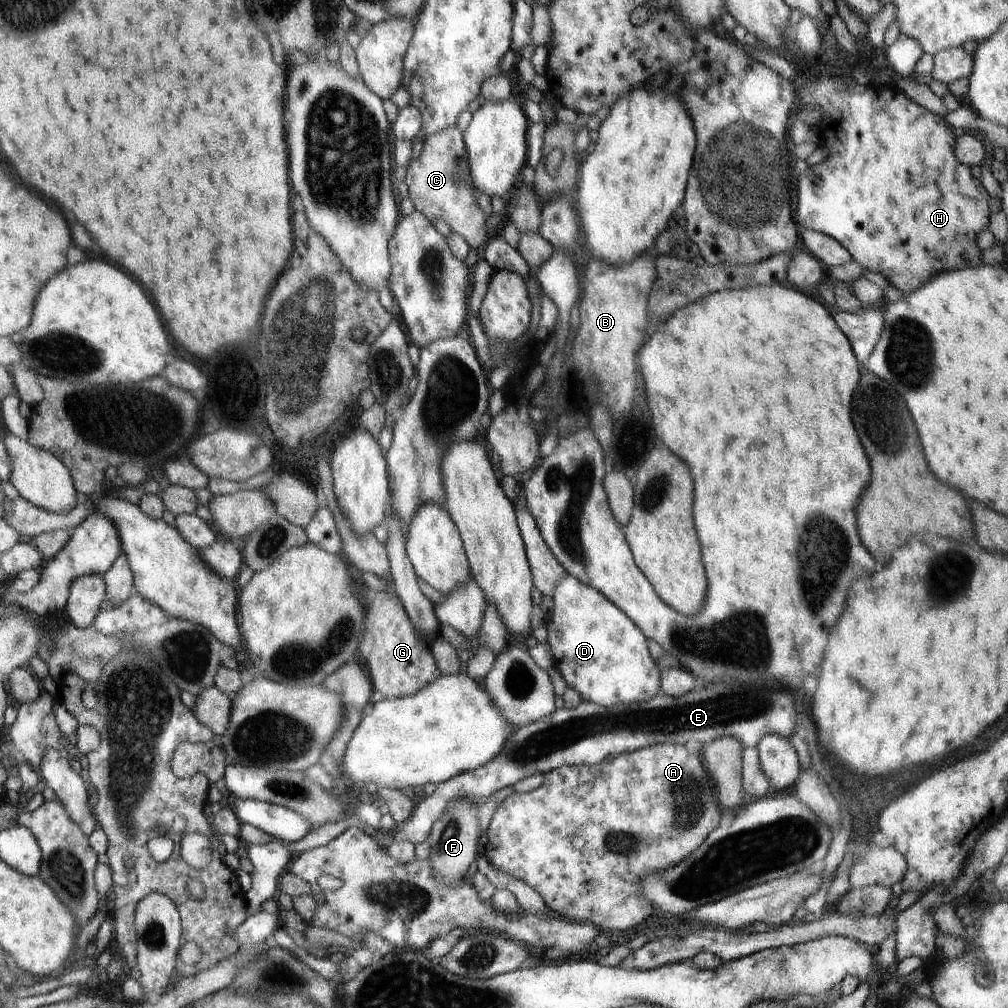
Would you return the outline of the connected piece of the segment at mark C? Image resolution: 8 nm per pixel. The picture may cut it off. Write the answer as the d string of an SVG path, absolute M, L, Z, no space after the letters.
M458 126L440 130L424 140L422 153L407 168L404 182L409 189L410 200L417 212L431 223L444 221L454 232L458 232L469 248L478 249L489 242L493 229L486 226L486 214L479 206L478 191L472 184L470 164L464 145L464 132Z

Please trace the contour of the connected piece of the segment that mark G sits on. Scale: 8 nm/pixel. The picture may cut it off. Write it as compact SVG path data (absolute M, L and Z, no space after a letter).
M380 590L370 604L370 632L373 638L372 650L364 667L374 690L378 690L385 699L403 699L414 696L427 684L440 678L441 672L437 667L431 644L426 645L423 637L417 633L400 602L393 591Z

